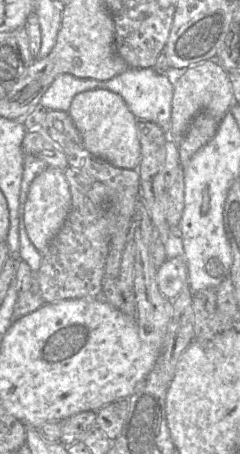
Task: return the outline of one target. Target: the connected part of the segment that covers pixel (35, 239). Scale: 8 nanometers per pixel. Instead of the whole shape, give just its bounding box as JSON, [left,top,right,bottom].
[25,167,71,253]

